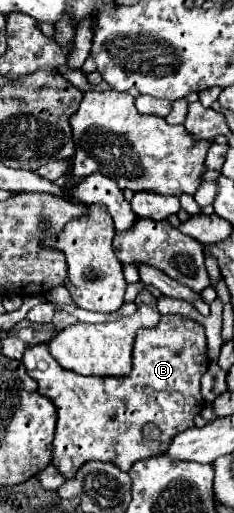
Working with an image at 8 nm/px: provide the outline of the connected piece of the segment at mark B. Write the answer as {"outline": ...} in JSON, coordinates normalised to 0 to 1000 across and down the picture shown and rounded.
{"outline":[[[688,614],[654,641],[594,641],[568,669],[568,719],[534,735],[363,735],[244,712],[209,692],[201,673],[124,676],[98,692],[98,712],[132,739],[158,743],[158,766],[226,782],[244,797],[244,836],[226,856],[226,906],[278,934],[312,934],[363,899],[449,899],[551,918],[577,899],[697,887],[722,860],[833,828],[833,809],[859,805],[876,782],[850,762],[850,739],[893,715],[876,637],[782,614]]]}

